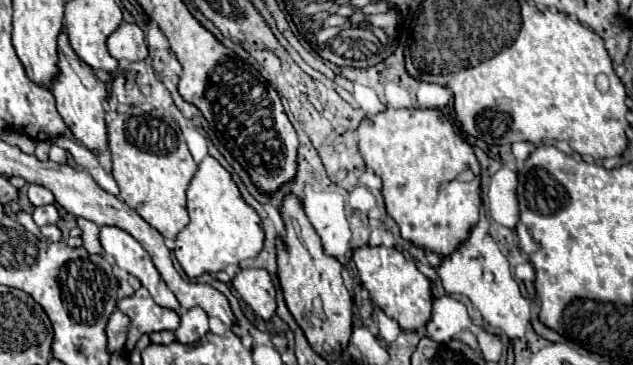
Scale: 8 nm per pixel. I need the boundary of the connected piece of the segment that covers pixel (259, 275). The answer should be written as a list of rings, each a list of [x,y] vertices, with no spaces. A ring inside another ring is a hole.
[[[242,269],[234,275],[232,287],[252,307],[252,311],[268,321],[276,313],[276,291],[266,269]]]

